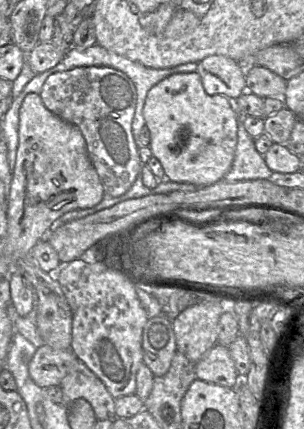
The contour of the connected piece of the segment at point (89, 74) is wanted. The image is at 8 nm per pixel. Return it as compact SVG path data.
M77 67L50 75L43 84L40 97L49 111L81 131L104 194L118 197L126 193L141 173L143 165L146 165L141 161L132 134L137 103L133 81L112 67Z

